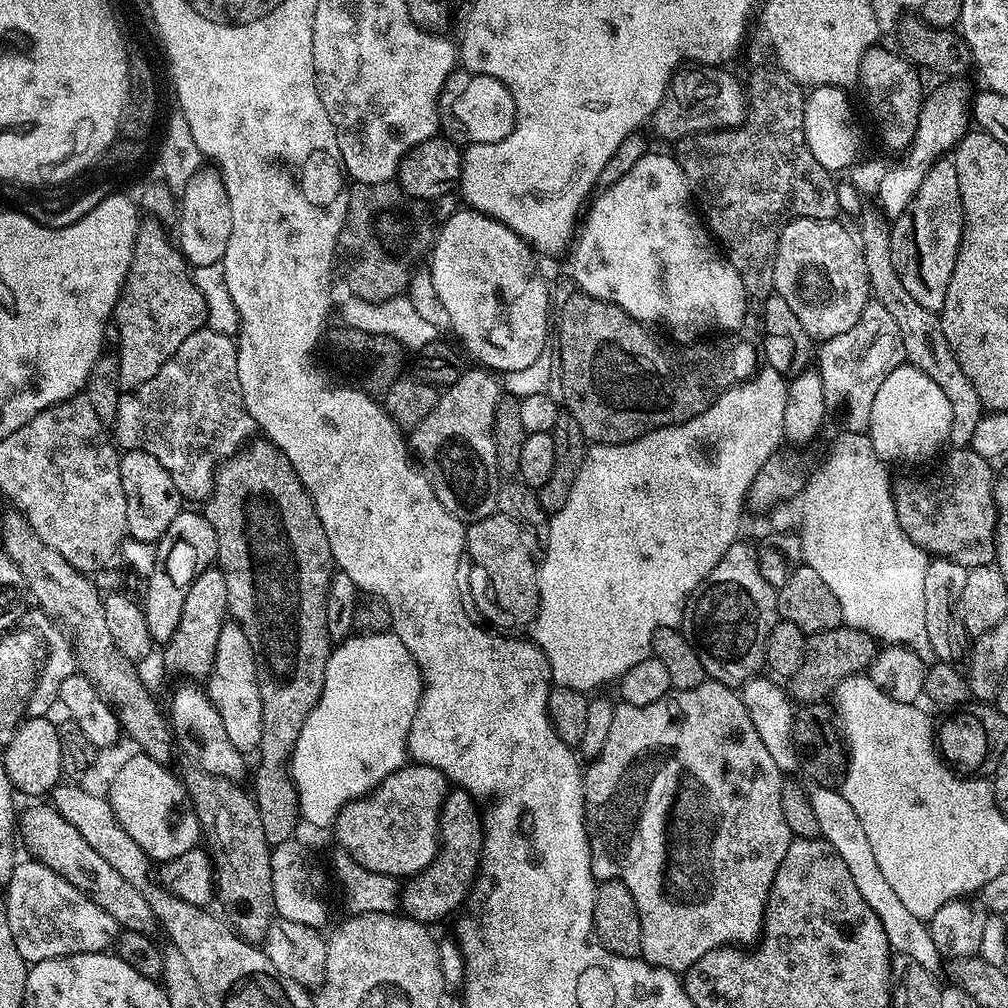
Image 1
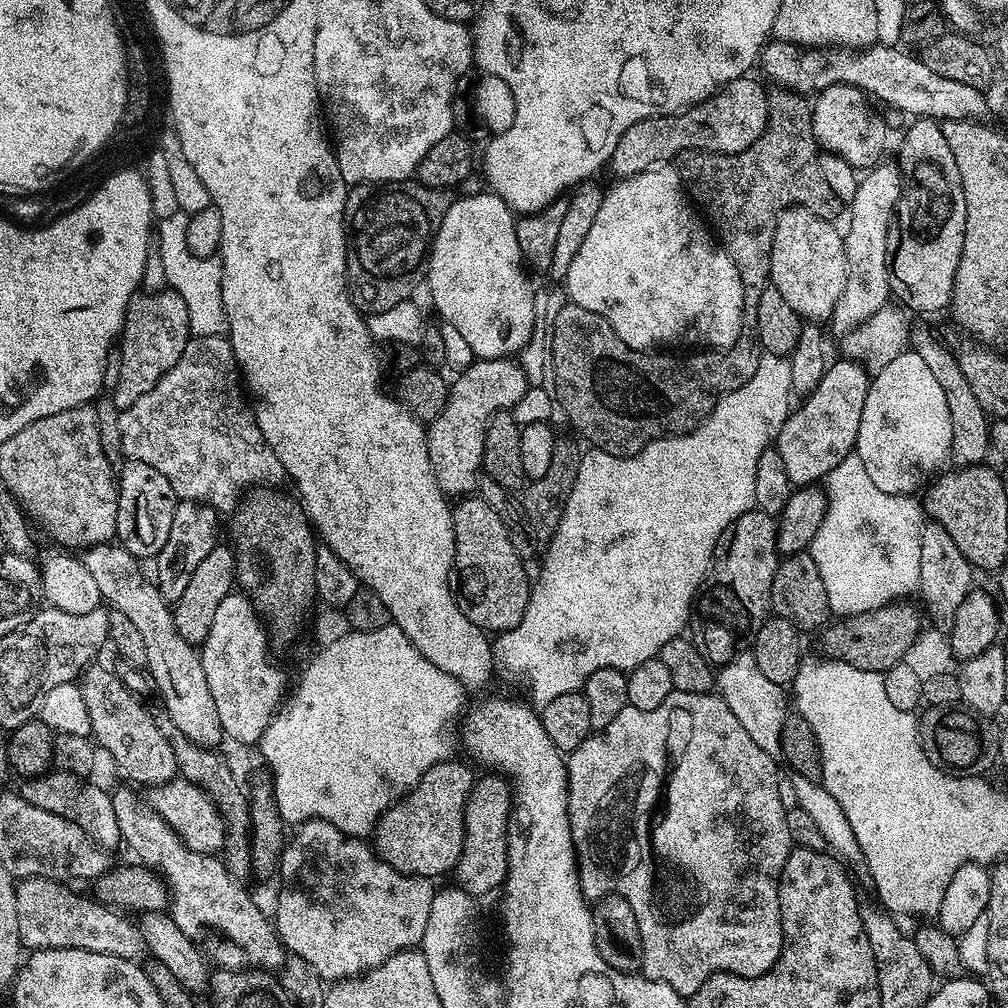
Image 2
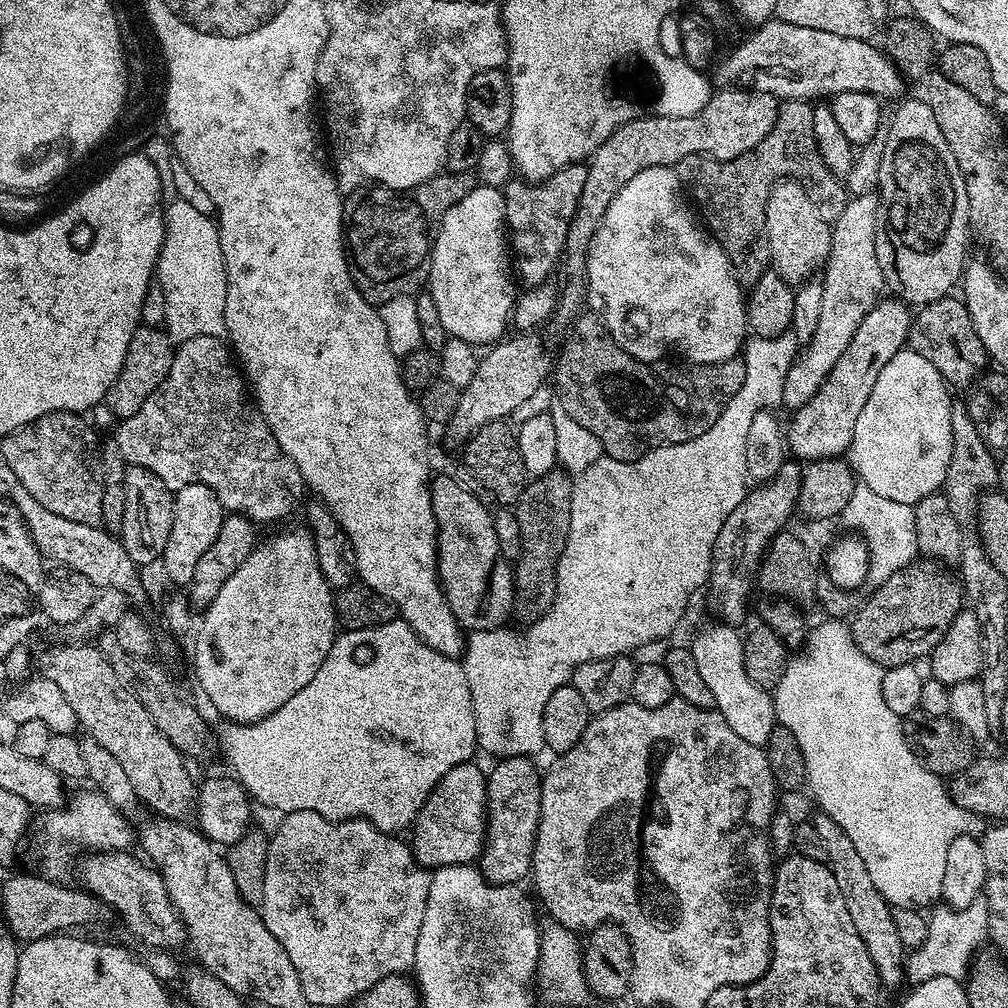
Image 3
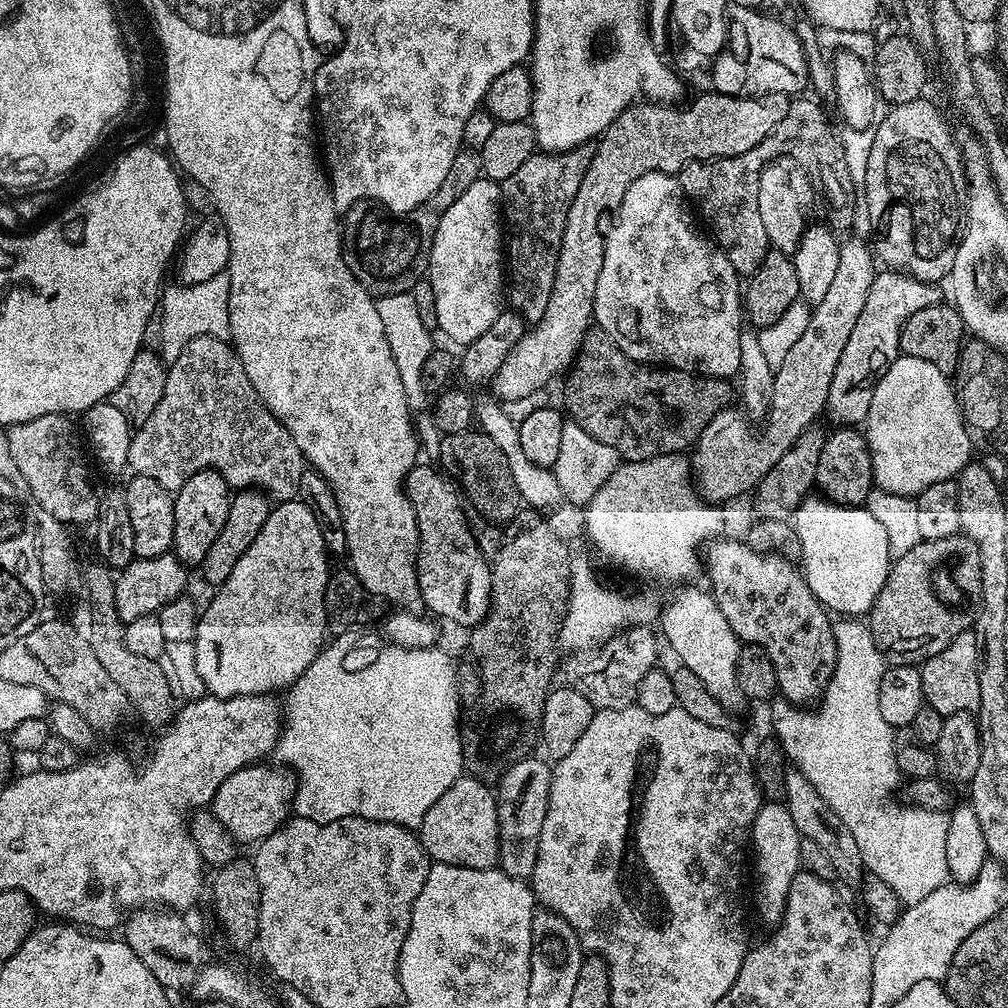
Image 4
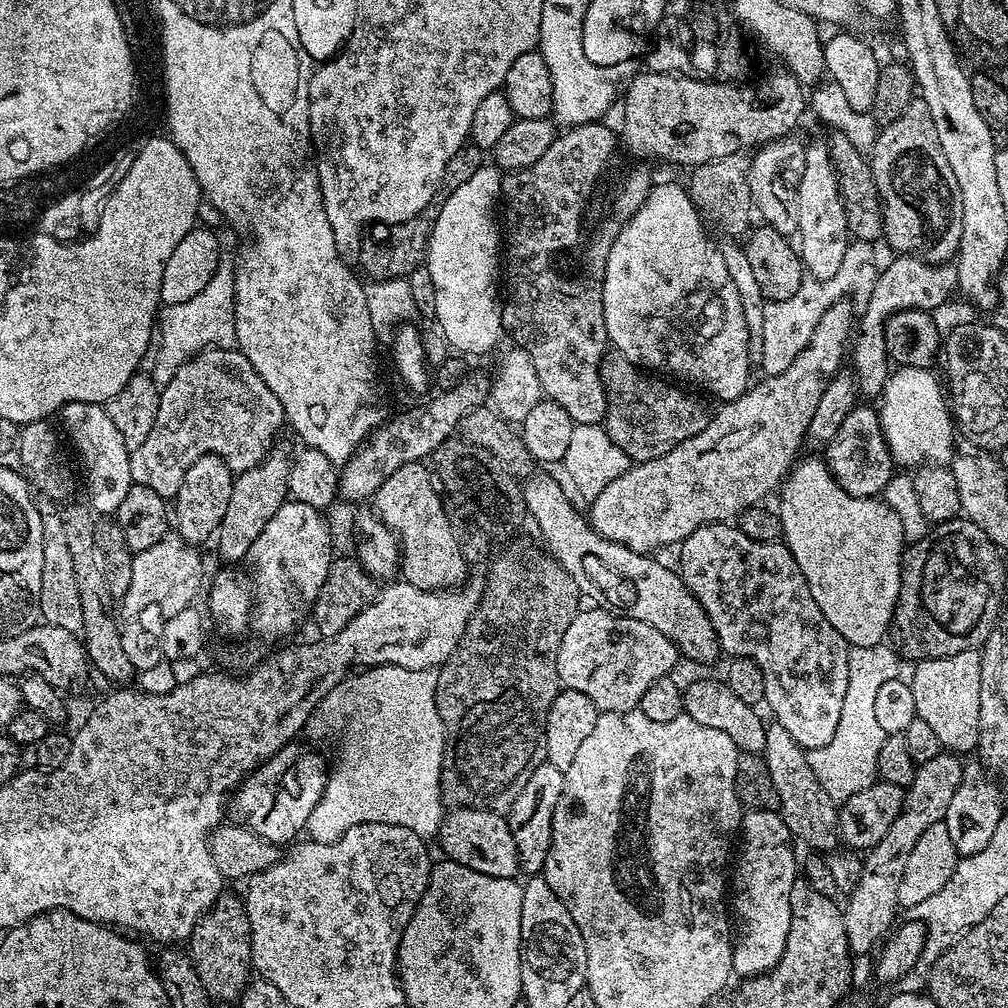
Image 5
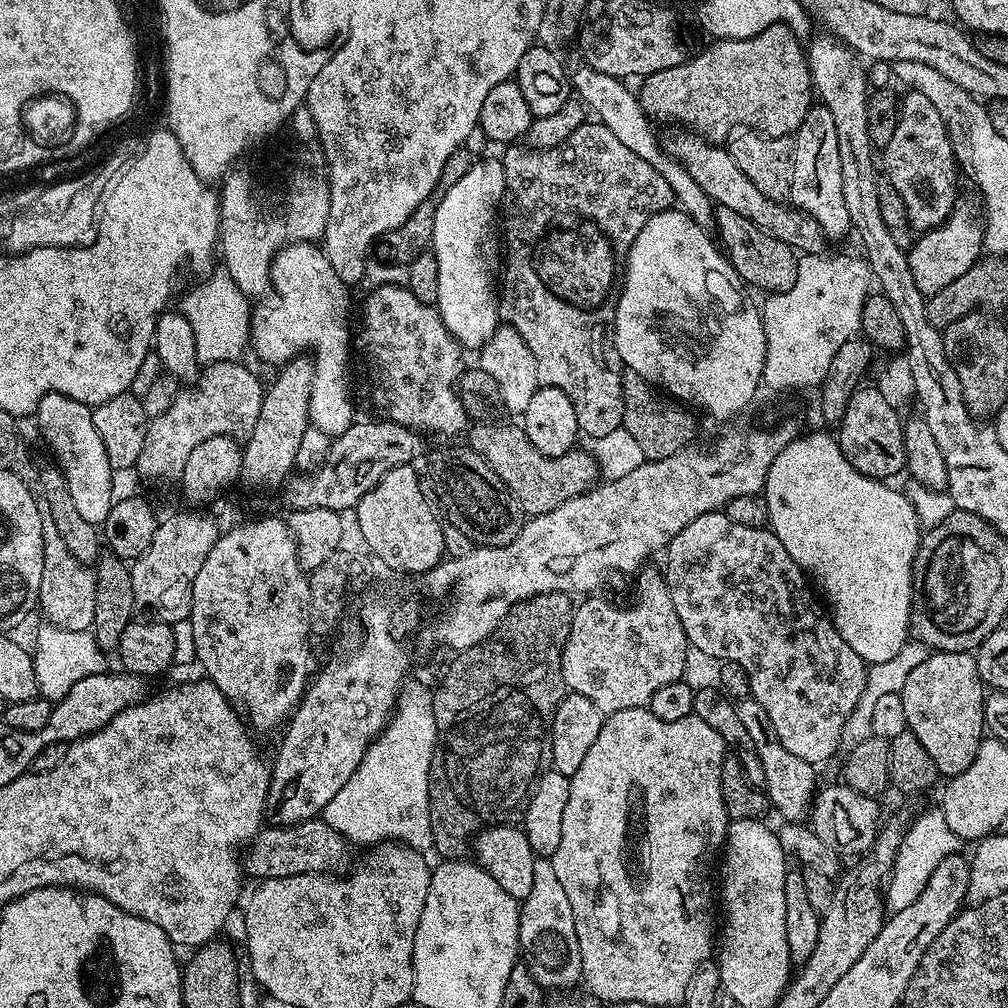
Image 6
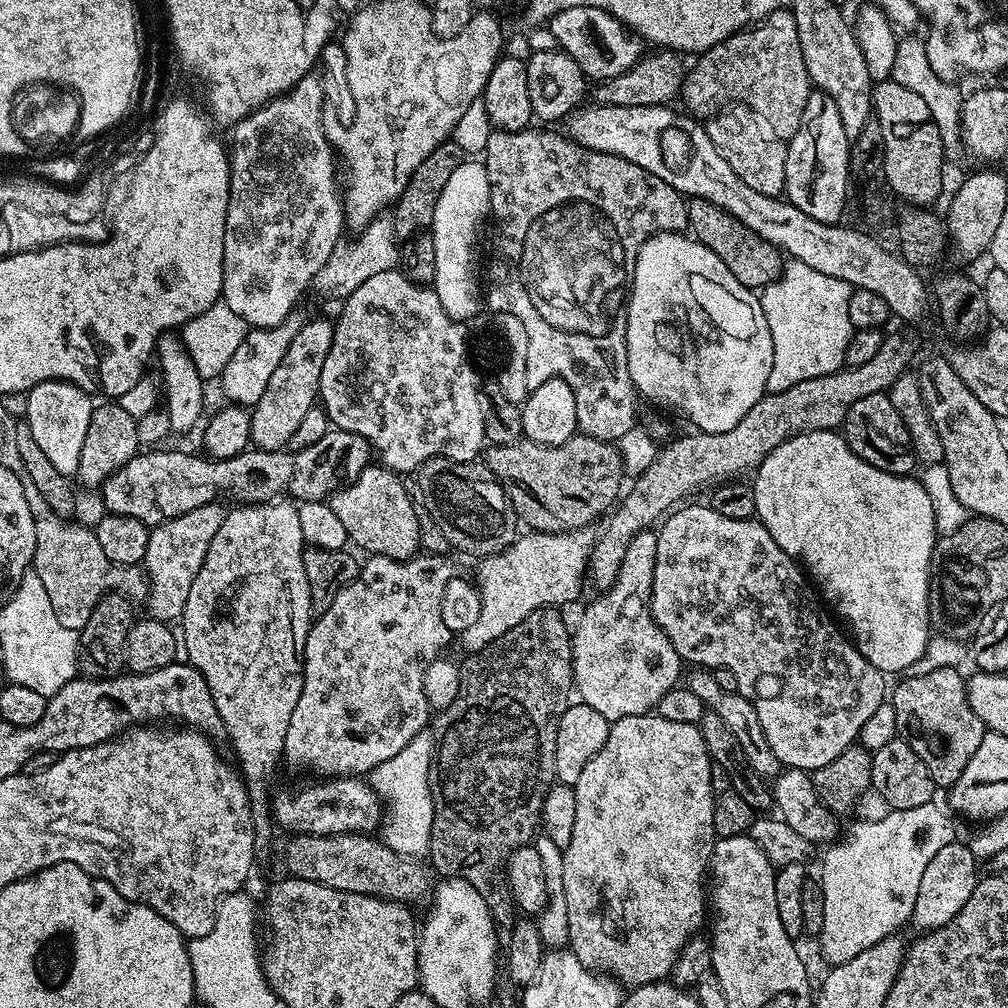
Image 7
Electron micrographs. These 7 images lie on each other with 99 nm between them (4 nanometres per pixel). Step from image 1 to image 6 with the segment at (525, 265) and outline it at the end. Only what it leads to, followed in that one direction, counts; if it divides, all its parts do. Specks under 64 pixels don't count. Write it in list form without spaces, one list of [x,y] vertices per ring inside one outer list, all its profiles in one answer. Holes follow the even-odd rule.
[[[487,158],[473,159],[470,170],[466,170],[466,174],[462,174],[462,178],[458,178],[458,182],[454,182],[454,186],[443,189],[442,195],[436,200],[436,213],[434,214],[434,230],[432,231],[432,242],[430,251],[438,258],[438,298],[435,307],[438,309],[442,322],[446,326],[446,330],[450,330],[450,334],[458,343],[461,349],[479,350],[495,334],[498,327],[498,269],[502,264],[502,240],[498,235],[498,209],[501,207],[504,198],[504,189],[507,186],[506,178],[503,172],[503,162],[500,158],[495,160],[486,160]]]

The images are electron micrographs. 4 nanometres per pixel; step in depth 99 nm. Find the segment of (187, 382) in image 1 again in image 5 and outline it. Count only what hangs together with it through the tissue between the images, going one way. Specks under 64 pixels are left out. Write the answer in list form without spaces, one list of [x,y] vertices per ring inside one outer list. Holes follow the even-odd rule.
[[[206,348],[181,366],[178,374],[170,378],[165,388],[160,389],[158,418],[142,446],[131,449],[130,470],[133,484],[141,484],[154,494],[165,498],[175,498],[186,470],[203,456],[221,456],[234,474],[239,474],[258,466],[262,458],[277,443],[276,435],[280,427],[285,427],[282,402],[274,398],[274,390],[262,382],[258,370],[236,348]]]

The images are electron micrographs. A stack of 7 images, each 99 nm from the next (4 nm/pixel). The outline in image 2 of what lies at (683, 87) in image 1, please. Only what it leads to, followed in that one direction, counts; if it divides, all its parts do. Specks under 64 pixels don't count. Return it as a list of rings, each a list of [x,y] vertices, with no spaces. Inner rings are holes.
[[[751,75],[738,78],[720,89],[716,95],[700,104],[676,113],[675,116],[651,116],[642,122],[634,122],[618,138],[610,161],[613,177],[623,178],[655,168],[665,162],[675,161],[681,152],[725,152],[734,154],[746,150],[764,133],[768,124],[768,93]]]

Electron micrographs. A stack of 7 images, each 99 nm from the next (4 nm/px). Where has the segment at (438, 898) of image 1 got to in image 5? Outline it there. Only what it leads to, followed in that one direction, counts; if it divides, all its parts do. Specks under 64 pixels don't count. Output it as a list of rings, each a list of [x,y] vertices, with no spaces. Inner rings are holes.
[[[547,762],[539,764],[526,777],[518,798],[514,798],[507,809],[506,819],[514,834],[514,847],[518,850],[520,872],[525,877],[543,873],[546,854],[550,854],[554,806],[558,806],[558,798],[562,798],[563,789],[564,773],[554,770],[554,766],[550,766]]]

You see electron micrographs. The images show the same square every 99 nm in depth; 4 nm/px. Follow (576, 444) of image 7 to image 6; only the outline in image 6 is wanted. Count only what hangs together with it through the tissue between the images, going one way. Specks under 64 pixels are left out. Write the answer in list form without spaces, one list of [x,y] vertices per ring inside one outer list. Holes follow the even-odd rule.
[[[476,422],[467,429],[467,447],[472,448],[502,478],[508,492],[519,502],[529,517],[546,514],[554,506],[562,506],[570,498],[582,495],[596,487],[602,469],[587,450],[573,450],[561,456],[547,456],[530,442],[523,427],[516,424],[492,424]]]

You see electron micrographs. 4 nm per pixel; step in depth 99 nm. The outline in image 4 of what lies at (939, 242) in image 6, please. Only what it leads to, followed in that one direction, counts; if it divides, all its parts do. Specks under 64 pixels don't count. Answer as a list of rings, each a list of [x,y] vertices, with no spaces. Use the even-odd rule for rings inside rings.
[[[877,271],[870,294],[866,294],[862,314],[858,314],[858,322],[854,322],[854,331],[846,341],[846,350],[842,350],[842,358],[838,358],[838,370],[834,370],[834,378],[830,378],[826,416],[833,420],[833,425],[860,426],[865,423],[875,387],[888,366],[901,355],[900,335],[906,318],[918,314],[918,310],[926,310],[926,306],[941,303],[942,296],[936,288],[939,287],[935,283],[904,272]]]

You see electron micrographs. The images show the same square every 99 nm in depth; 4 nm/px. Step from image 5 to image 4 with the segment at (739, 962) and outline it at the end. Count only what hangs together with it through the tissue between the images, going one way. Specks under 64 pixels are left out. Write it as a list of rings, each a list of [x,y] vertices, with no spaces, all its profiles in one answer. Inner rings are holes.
[[[782,802],[761,803],[752,823],[750,852],[756,855],[756,912],[768,923],[780,923],[786,910],[786,894],[790,894],[790,882],[802,870],[800,867],[800,841],[802,837],[790,810]]]

